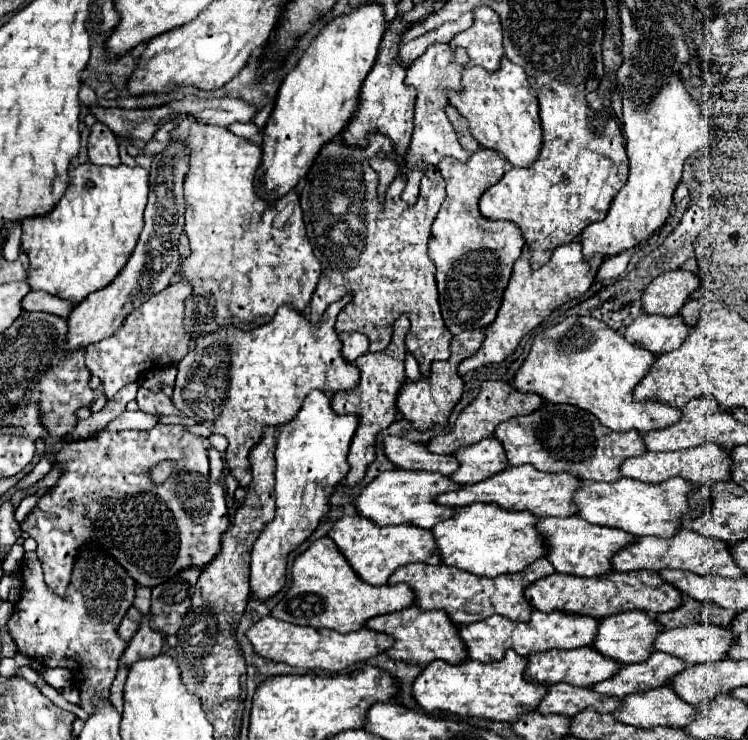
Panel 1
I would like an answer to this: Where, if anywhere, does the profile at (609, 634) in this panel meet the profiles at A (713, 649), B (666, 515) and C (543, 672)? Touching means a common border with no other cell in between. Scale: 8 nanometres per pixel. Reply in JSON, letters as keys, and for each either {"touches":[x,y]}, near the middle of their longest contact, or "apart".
{"A":{"touches":[655,640]},"B":"apart","C":{"touches":[604,655]}}

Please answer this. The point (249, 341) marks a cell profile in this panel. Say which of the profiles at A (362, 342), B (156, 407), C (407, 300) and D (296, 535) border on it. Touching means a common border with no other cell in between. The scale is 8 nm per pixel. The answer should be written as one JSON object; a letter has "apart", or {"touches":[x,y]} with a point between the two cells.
{"A":{"touches":[340,351]},"B":{"touches":[176,407]},"C":{"touches":[337,314]},"D":{"touches":[302,404]}}

